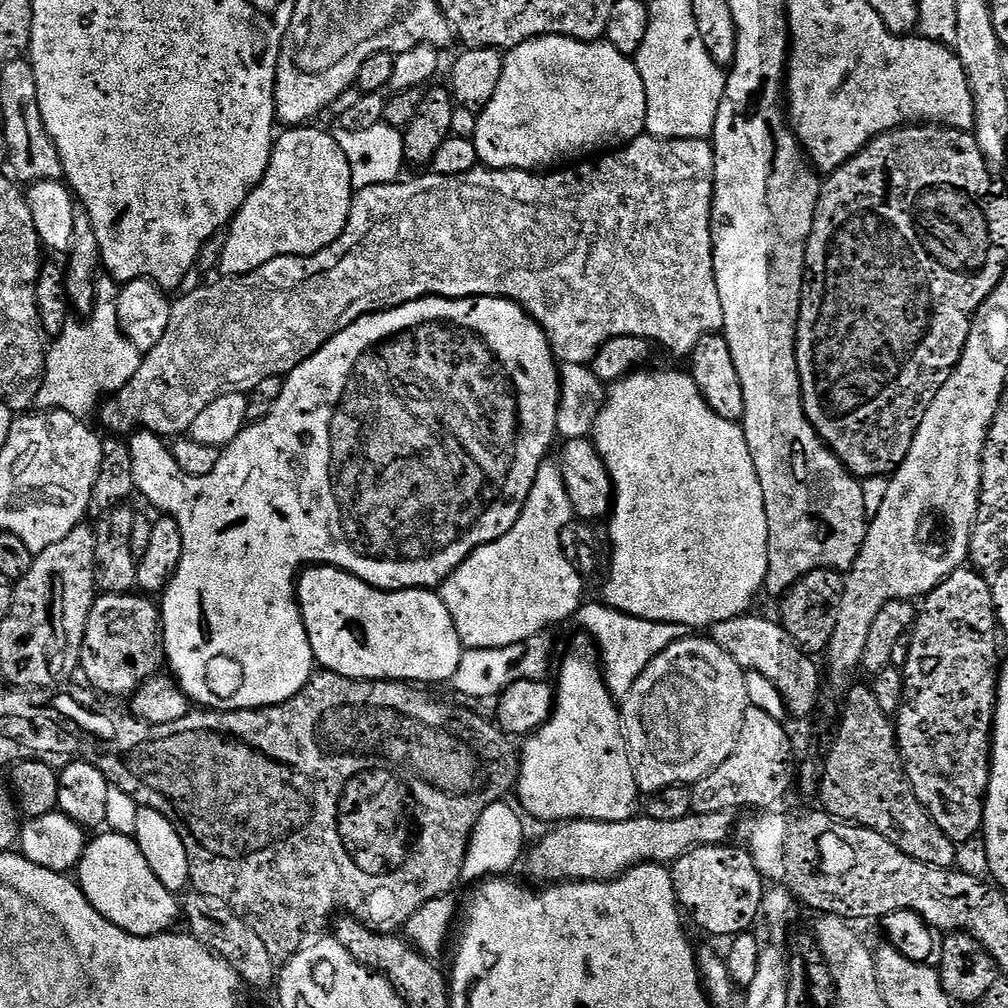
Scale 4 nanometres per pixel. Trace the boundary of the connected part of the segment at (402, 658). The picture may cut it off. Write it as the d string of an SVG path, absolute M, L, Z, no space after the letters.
M325 567L320 572L320 609L316 620L320 623L320 640L315 645L316 659L327 671L337 672L351 680L399 680L420 686L451 681L459 669L466 651L450 614L445 597L436 590L406 588L385 590L367 584L362 576L339 568Z

